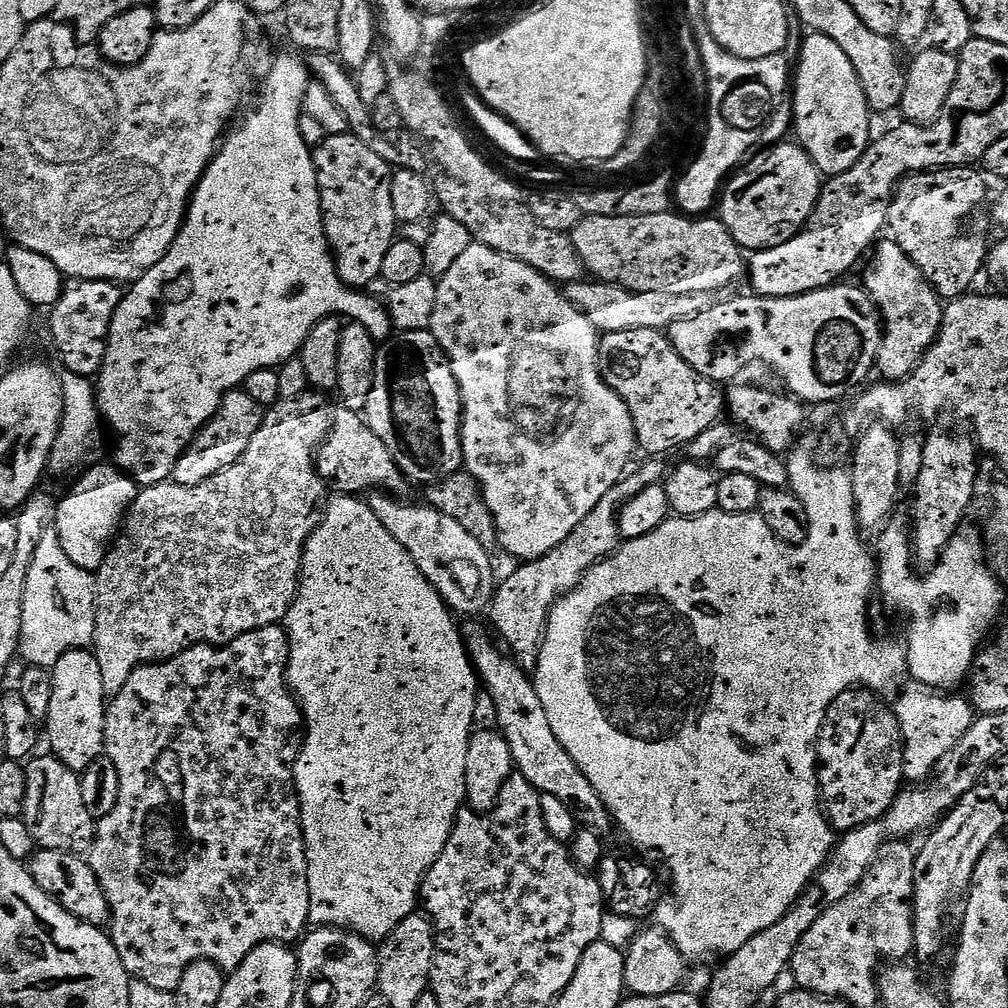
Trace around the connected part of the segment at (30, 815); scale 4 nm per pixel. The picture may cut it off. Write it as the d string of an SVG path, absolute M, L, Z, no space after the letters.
M51 754L39 756L27 761L26 771L22 776L24 785L22 819L33 836L34 844L46 851L91 853L92 844L96 841L98 820L95 815L92 817L92 812L88 809L88 800L84 797L83 786L80 785L81 777L55 756Z

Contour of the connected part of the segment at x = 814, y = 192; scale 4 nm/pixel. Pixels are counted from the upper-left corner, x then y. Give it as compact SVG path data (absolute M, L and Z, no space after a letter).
M777 143L777 148L761 164L746 169L741 176L733 175L719 197L719 220L730 230L734 242L749 253L782 246L794 238L820 201L822 173L799 143L786 143Z

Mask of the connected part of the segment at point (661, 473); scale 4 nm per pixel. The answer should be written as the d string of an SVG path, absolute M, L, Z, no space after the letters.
M652 458L647 462L649 464L642 465L637 472L629 471L624 479L610 490L610 494L606 494L606 498L602 498L602 502L598 502L598 506L594 506L594 510L590 510L590 514L586 514L586 518L582 518L578 526L574 526L566 542L562 542L554 550L550 550L550 554L538 560L521 563L505 580L503 577L499 581L496 595L492 597L491 627L494 632L496 627L495 635L502 641L503 647L525 669L535 669L540 648L544 645L544 635L548 629L552 608L584 581L584 575L595 564L607 560L620 547L622 541L618 505L646 490L649 484L659 484L665 479L666 468L660 465L663 463L659 459Z

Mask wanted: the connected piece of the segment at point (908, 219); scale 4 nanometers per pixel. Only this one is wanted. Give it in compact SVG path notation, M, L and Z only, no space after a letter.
M965 166L909 174L900 181L892 197L892 203L888 205L886 228L891 239L895 240L898 246L902 246L905 254L924 272L932 287L948 302L956 300L971 289L968 287L975 282L976 275L985 271L990 251L990 244L982 237L960 236L964 232L964 223L983 206L984 199L988 196L988 188L983 180L985 177L979 171L976 173L976 170L975 167Z

